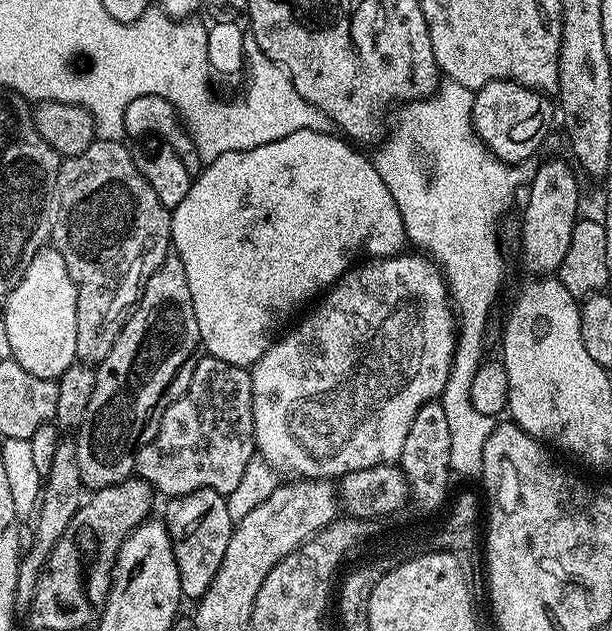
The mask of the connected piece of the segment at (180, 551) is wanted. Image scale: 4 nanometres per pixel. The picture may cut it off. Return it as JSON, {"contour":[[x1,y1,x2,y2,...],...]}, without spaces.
{"contour":[[204,488,195,490,191,494,174,496,168,501,169,504,163,513,165,528,169,531,171,546,175,550,175,562,179,566,179,578,181,579,181,595,186,601,196,602,215,582,215,574,219,574,219,565,223,562,223,554,227,550,227,542,231,542,234,521,231,514,227,514,227,502,220,492]]}

